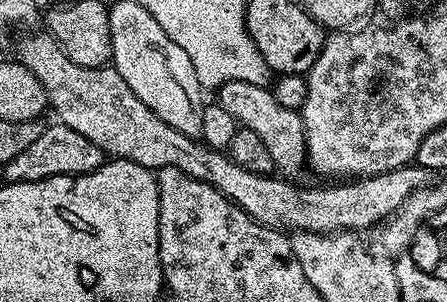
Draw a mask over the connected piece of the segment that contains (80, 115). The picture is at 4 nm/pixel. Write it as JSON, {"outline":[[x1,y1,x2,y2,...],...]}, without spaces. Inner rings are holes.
{"outline":[[48,33,33,35,29,44,22,49,19,55,19,62,35,77,39,77,39,85,49,98,49,107,58,115,60,126,75,129,75,133,83,133,87,141,99,145,106,156,115,159,126,159,135,165,143,165,150,169,158,167,174,167,215,189,219,189,235,205,239,205,255,221,259,221,265,227,278,229,292,229,293,231,320,231,328,233,331,231,352,231,354,233,364,232,364,227,373,227,377,222,388,220,402,205,409,200,409,196,419,188,430,182,431,173,426,167,410,165,400,167,394,171,388,171,382,175,372,177,357,177,352,181,345,181,342,187,296,187,296,182,285,177,274,177,273,175,260,175,251,173,251,169,243,169,230,159,225,151,216,151,214,147,208,147,200,138,179,133,179,129,171,129,167,121,155,117,135,93,131,93,131,85,119,77,119,73,111,65,103,67,84,67,75,65,67,53,56,43,53,36]]}

